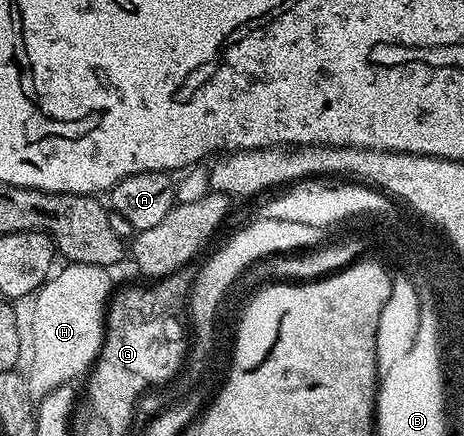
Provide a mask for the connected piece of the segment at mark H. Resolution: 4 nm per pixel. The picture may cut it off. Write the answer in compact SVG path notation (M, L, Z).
M74 262L64 265L64 269L57 275L57 273L47 280L45 284L38 290L35 299L36 303L32 311L32 347L34 349L32 353L32 359L30 361L30 369L26 371L26 382L28 383L29 395L33 400L40 401L52 390L58 389L59 386L69 384L73 382L73 378L78 374L85 374L94 363L95 358L98 357L98 353L102 348L103 339L105 337L105 311L108 307L108 300L114 291L112 287L112 279L109 275L111 273L105 266L92 265L92 264L76 264Z

